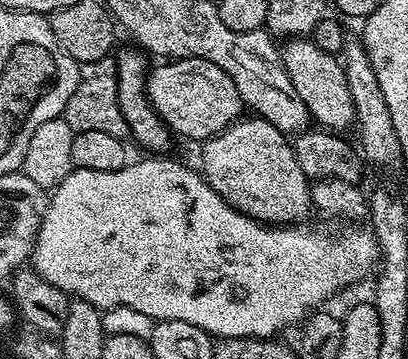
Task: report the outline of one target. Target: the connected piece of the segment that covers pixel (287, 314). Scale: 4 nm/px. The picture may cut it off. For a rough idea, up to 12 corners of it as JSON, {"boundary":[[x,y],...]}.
{"boundary":[[145,157],[52,188],[73,299],[272,339],[374,267]]}

